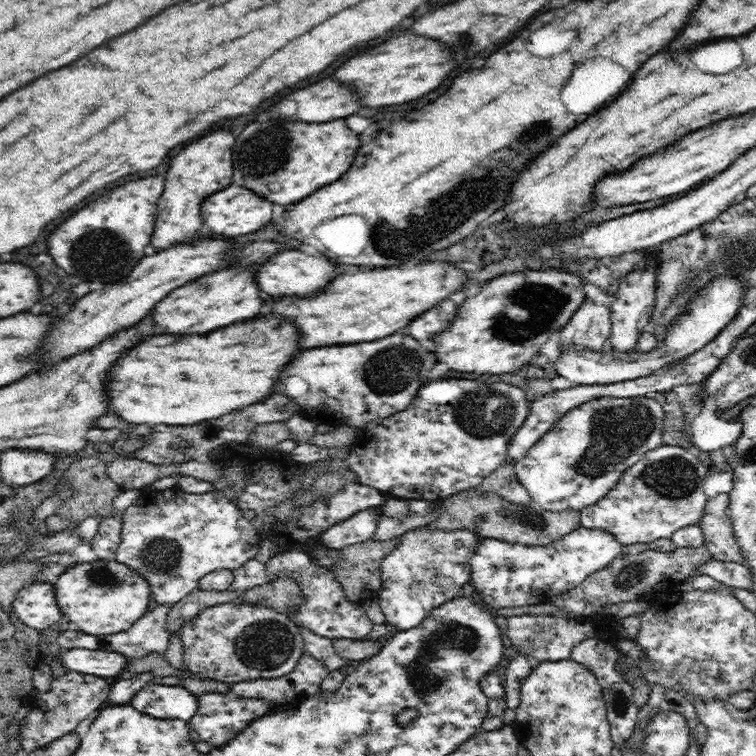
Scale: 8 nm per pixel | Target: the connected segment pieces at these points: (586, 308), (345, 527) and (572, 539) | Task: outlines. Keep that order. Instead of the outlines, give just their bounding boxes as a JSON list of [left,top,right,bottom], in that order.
[[558,299,610,353],[320,507,384,550],[466,525,623,611]]

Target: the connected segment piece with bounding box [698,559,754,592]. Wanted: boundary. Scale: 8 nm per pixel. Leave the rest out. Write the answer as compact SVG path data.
M716 559L705 562L698 575L710 576L722 585L753 592L752 573L744 563L722 562Z

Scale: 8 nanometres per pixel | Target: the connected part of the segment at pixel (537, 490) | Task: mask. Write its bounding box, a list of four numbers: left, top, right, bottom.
[515,395,664,513]

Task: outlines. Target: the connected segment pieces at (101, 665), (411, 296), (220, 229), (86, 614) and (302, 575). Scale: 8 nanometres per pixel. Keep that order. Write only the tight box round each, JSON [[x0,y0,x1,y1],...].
[[59,648,130,681],[264,262,464,348],[202,184,272,236],[54,558,152,636],[265,550,372,639]]

